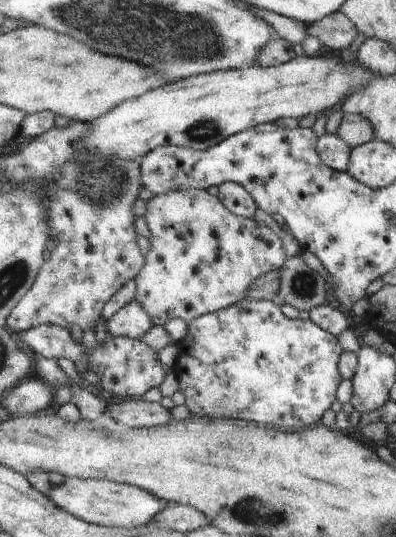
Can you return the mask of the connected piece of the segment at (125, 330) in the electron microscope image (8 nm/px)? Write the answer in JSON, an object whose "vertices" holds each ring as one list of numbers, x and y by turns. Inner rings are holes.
{"vertices":[[136,300,125,304,106,322,107,332,112,337,130,337,141,341,152,327,151,316,148,316,148,311]]}

